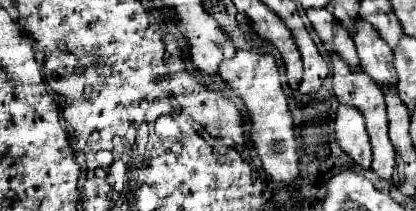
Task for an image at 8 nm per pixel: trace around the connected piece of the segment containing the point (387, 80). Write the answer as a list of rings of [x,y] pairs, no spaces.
[[[356,19],[354,23],[354,45],[358,49],[360,67],[380,85],[396,85],[396,71],[394,71],[394,57],[388,43],[376,33],[372,25],[364,19]]]

